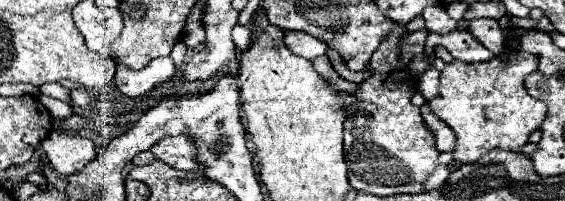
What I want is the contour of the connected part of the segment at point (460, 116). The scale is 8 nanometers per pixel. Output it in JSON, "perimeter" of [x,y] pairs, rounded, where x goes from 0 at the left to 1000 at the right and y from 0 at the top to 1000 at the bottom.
{"perimeter":[[[894,249],[890,269],[862,308],[816,308],[798,299],[781,358],[777,468],[759,498],[763,547],[777,597],[784,597],[809,677],[805,796],[841,806],[869,746],[904,746],[915,756],[933,716],[936,667],[954,647],[968,527],[961,498],[936,478],[929,438],[929,388],[950,358],[950,279],[929,249]]]}

